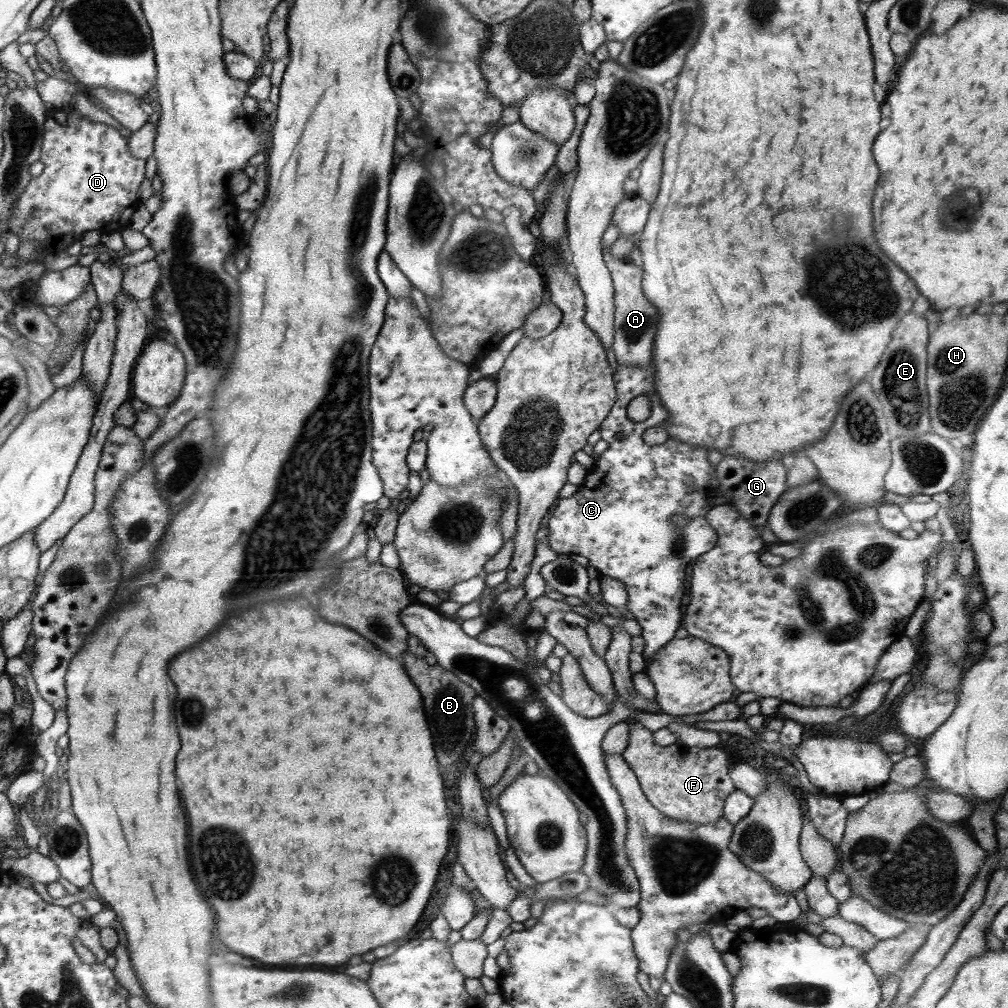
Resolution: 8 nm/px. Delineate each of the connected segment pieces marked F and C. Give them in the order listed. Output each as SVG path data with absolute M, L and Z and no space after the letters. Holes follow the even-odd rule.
M628 717L628 746L621 754L639 780L648 801L660 816L673 820L710 825L723 816L724 802L736 788L729 775L732 762L718 747L698 748L680 743L669 747L658 746L653 732L638 720Z
M654 364L648 367L618 365L613 374L616 402L599 428L601 439L608 443L608 448L596 458L593 468L588 470L583 482L577 486L578 491L568 498L559 498L547 527L547 542L558 554L584 557L586 564L594 566L600 576L621 580L626 585L629 602L625 611L632 612L642 628L641 635L645 640L642 654L646 669L651 656L672 640L676 636L676 630L681 627L684 613L682 602L686 597L686 566L701 554L712 550L717 543L716 531L707 521L708 511L714 506L712 498L715 495L714 489L708 487L708 480L717 478L717 474L706 458L706 450L701 446L690 446L673 436L660 445L652 446L642 439L647 428L665 426L669 417L654 385L654 370ZM638 396L650 399L652 412L646 420L634 422L628 418L627 406ZM674 515L687 516L689 521L685 526L677 526L671 521Z

